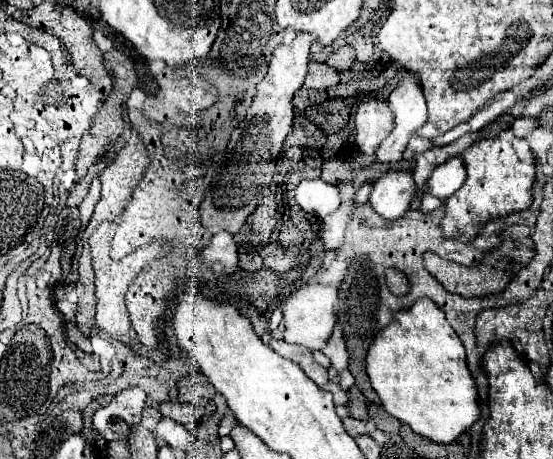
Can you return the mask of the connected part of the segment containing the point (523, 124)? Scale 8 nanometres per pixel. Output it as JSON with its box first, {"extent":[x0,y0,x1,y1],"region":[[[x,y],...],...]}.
{"extent":[507,118,537,138],"region":[[[515,118],[507,130],[511,130],[515,136],[521,138],[521,136],[525,136],[525,132],[533,130],[535,126],[537,126],[537,120],[533,120],[533,118]]]}

